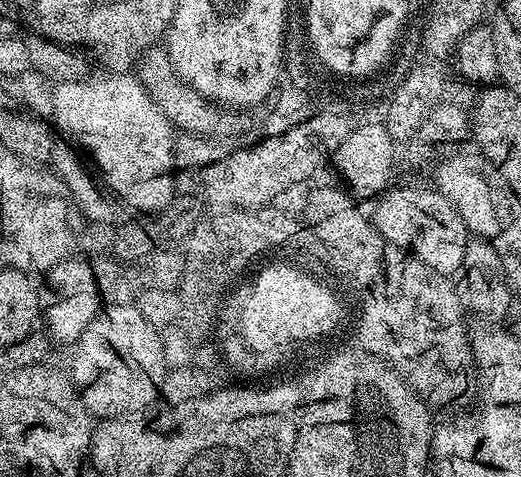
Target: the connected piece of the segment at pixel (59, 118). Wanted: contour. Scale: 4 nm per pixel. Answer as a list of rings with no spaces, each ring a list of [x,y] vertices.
[[[104,74],[102,77],[54,84],[53,109],[57,136],[53,167],[65,185],[69,185],[73,201],[77,201],[79,210],[90,222],[118,225],[129,219],[147,217],[150,211],[162,211],[176,194],[173,174],[176,132],[134,74]]]

